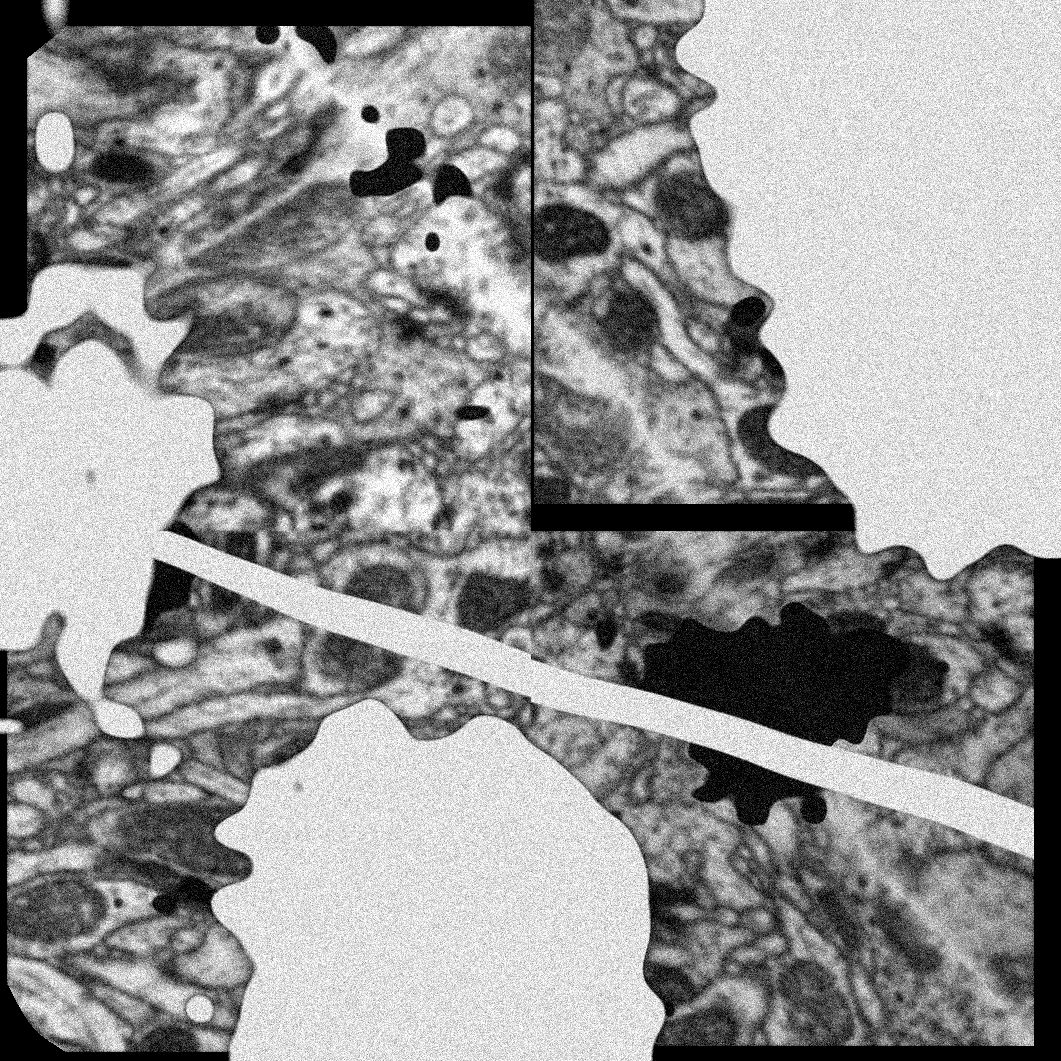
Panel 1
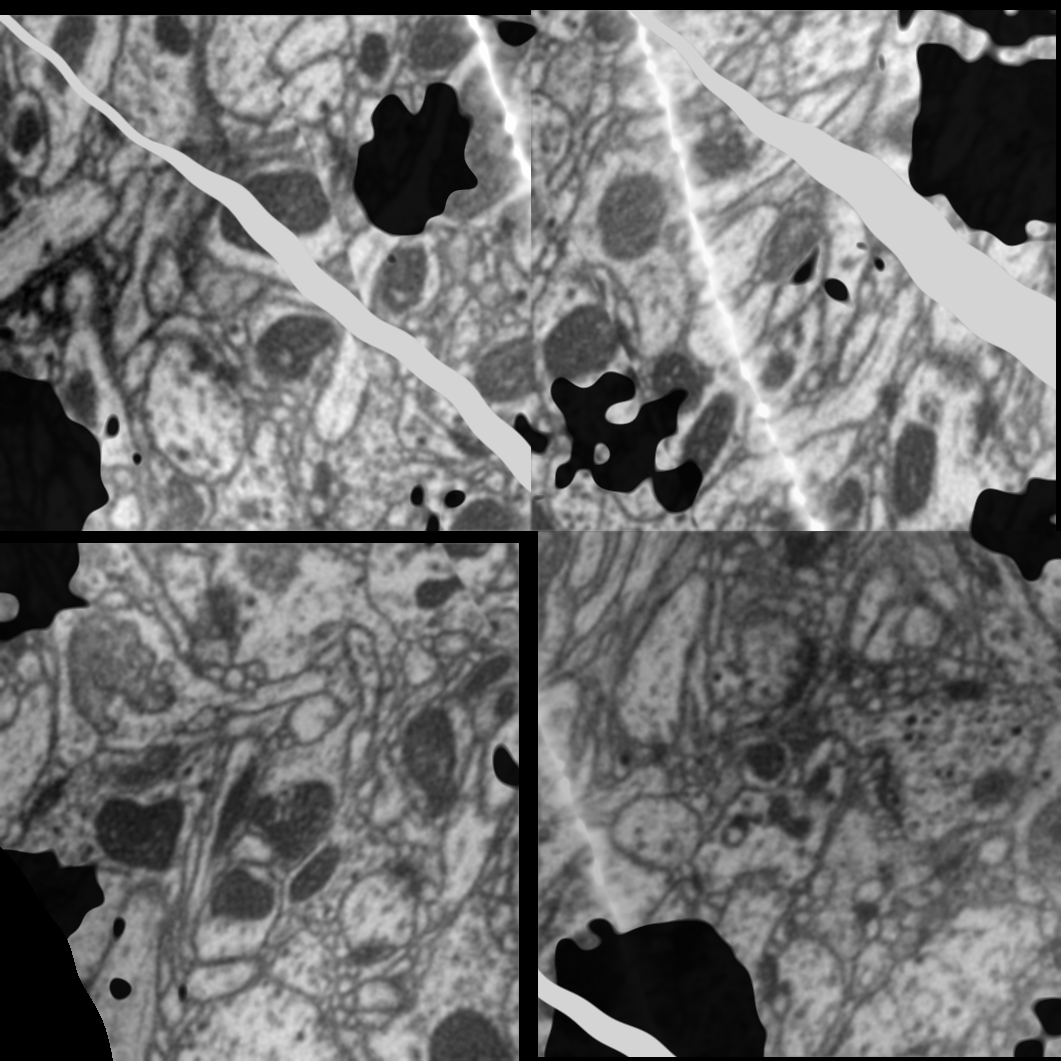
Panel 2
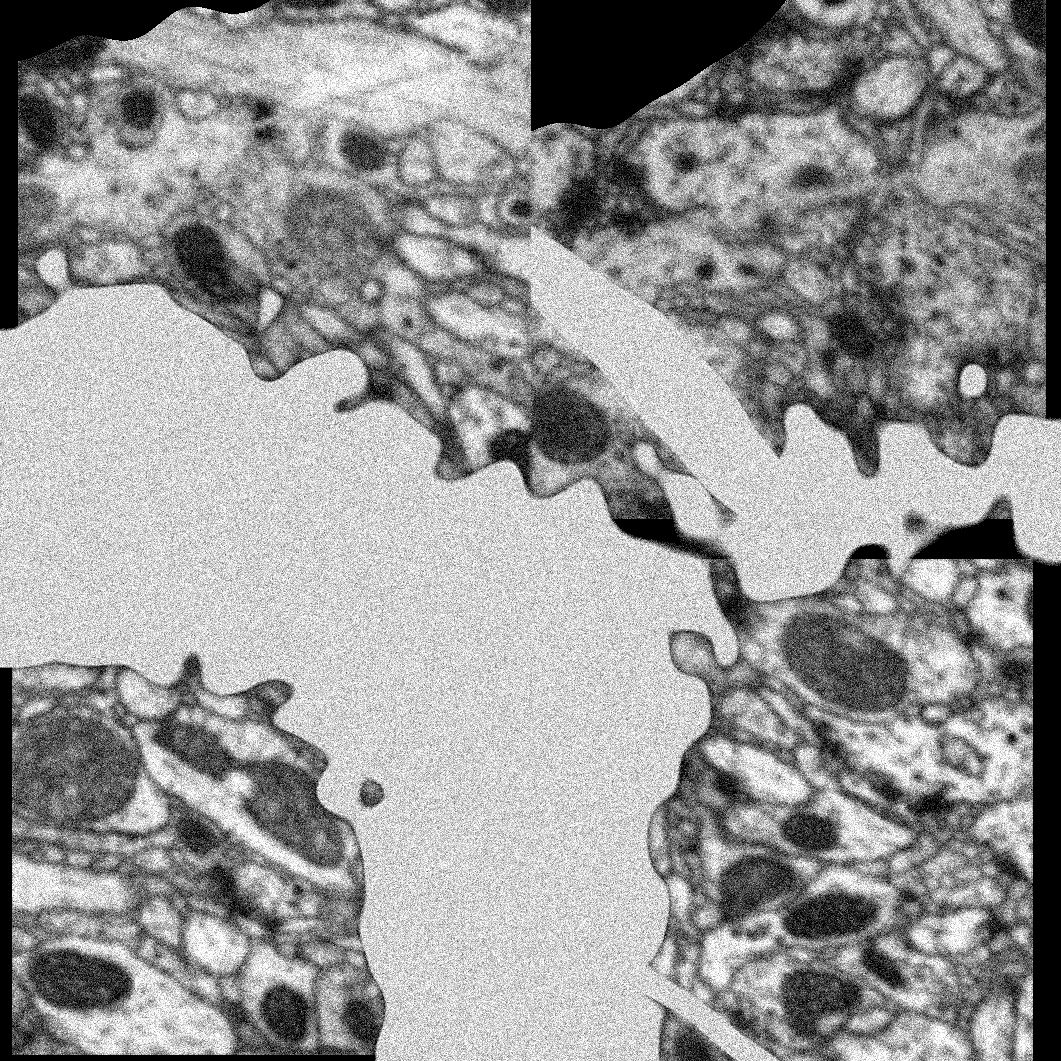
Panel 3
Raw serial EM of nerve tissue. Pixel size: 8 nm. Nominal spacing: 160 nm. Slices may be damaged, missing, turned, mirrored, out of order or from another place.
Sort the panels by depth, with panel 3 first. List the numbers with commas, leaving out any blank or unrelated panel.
3, 2, 1

